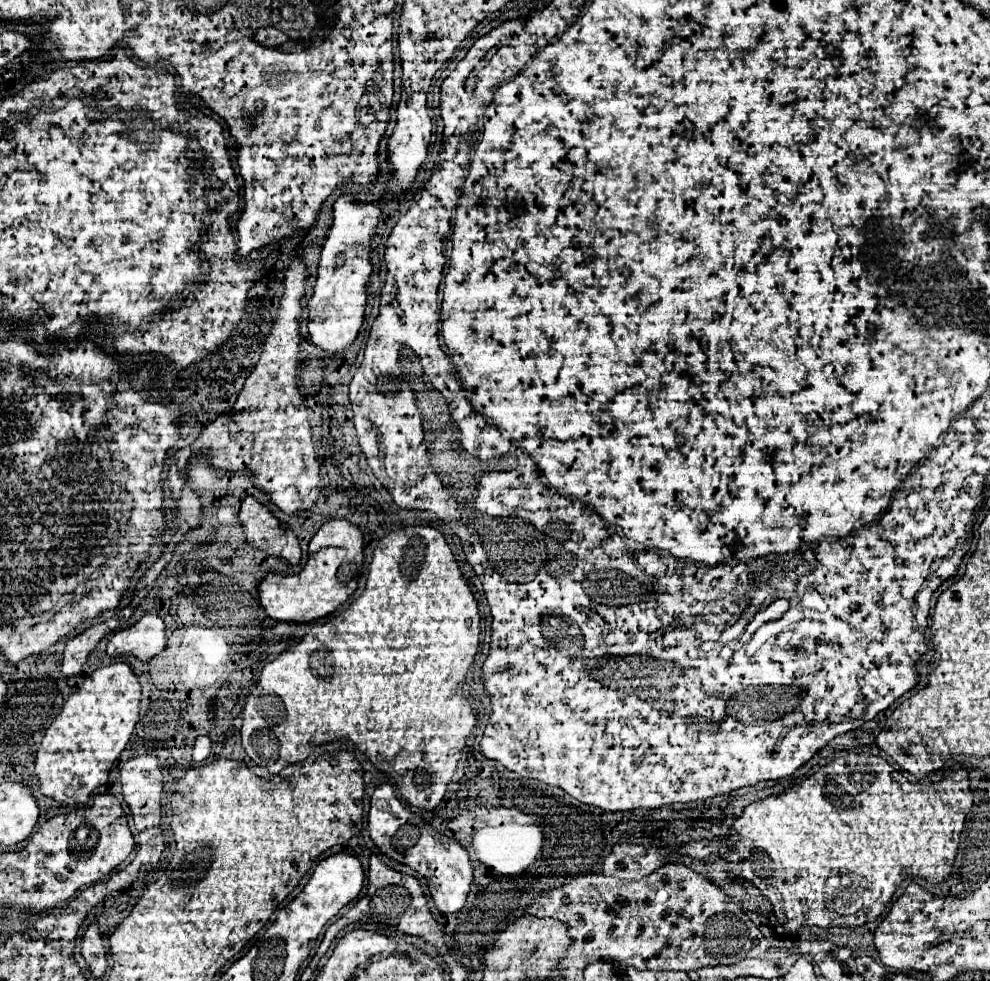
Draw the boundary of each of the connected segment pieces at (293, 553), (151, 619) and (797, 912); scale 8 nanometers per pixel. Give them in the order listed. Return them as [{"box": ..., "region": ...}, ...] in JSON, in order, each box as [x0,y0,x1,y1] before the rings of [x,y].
[{"box":[240,495,300,563],"region":[[[246,495],[240,507],[240,523],[246,539],[268,555],[280,555],[288,563],[300,561],[300,543],[292,529],[282,527],[272,511],[262,505],[254,495]]]},{"box":[108,611,166,661],"region":[[[154,611],[144,613],[132,627],[116,631],[108,643],[108,655],[134,655],[140,661],[148,661],[166,647],[164,623]]]},{"box":[716,753,972,931],"region":[[[850,753],[850,755],[840,755],[836,759],[832,759],[830,763],[826,763],[820,771],[816,771],[814,775],[810,775],[808,779],[804,779],[796,789],[784,793],[784,795],[770,795],[764,797],[760,801],[750,803],[744,813],[734,821],[734,833],[730,835],[726,841],[718,841],[726,847],[720,849],[720,853],[716,853],[718,857],[736,863],[740,867],[740,873],[746,881],[754,883],[762,895],[772,903],[774,907],[774,915],[778,917],[780,925],[784,925],[790,931],[796,931],[800,925],[816,925],[816,927],[856,927],[868,921],[874,921],[886,907],[886,903],[890,901],[892,893],[896,891],[898,883],[906,877],[906,875],[918,875],[922,879],[928,879],[930,883],[940,883],[948,877],[954,857],[956,857],[956,849],[958,849],[958,841],[960,841],[960,831],[964,827],[964,819],[968,815],[972,807],[972,791],[968,785],[968,771],[954,765],[950,769],[944,771],[944,777],[936,783],[922,783],[922,781],[908,781],[904,777],[902,771],[896,771],[884,757],[880,755],[862,755],[862,753]]]}]

